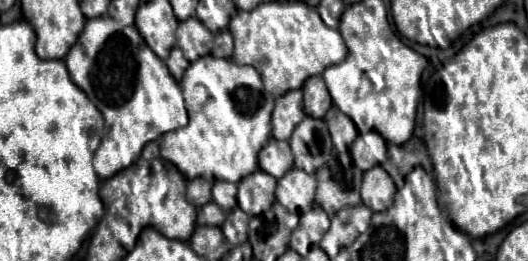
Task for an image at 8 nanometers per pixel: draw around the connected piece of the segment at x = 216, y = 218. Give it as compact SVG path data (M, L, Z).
M207 203L203 205L203 209L199 209L199 215L197 215L197 225L223 225L225 221L225 213L219 209L219 205L215 203Z

